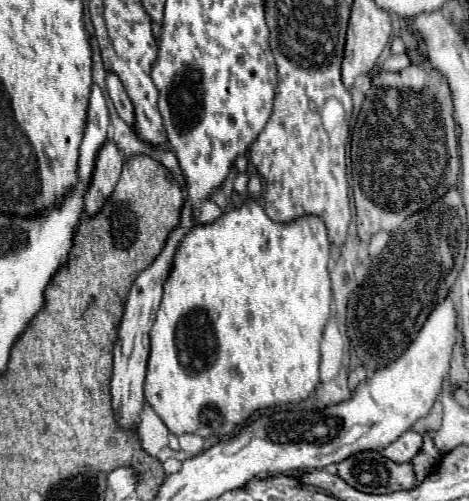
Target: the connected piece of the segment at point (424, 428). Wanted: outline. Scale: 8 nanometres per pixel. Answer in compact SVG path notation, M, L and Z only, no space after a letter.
M436 400L430 414L424 416L422 420L418 420L412 428L420 430L420 432L436 432L440 428L440 424L442 424L442 404L440 404L440 400Z

